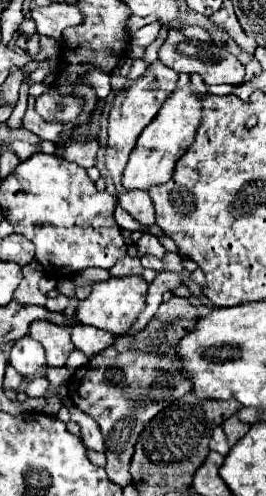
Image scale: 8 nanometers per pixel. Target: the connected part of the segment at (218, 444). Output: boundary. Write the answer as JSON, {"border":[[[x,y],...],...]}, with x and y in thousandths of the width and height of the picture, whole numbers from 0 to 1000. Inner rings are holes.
{"border":[[[820,859],[820,863],[805,867],[805,875],[797,875],[797,887],[789,887],[789,907],[812,907],[812,911],[827,911],[835,919],[850,919],[850,915],[857,915],[865,899],[857,899],[857,887],[850,887],[850,875],[842,875],[835,859]]]}

